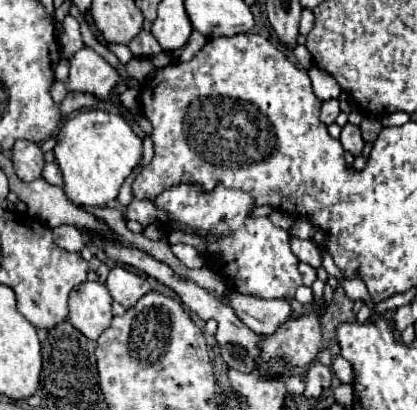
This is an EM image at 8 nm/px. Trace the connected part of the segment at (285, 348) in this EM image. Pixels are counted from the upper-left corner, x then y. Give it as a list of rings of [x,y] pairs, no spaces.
[[[294,317],[276,335],[264,337],[260,363],[270,357],[286,357],[290,367],[310,365],[320,351],[320,317]]]

